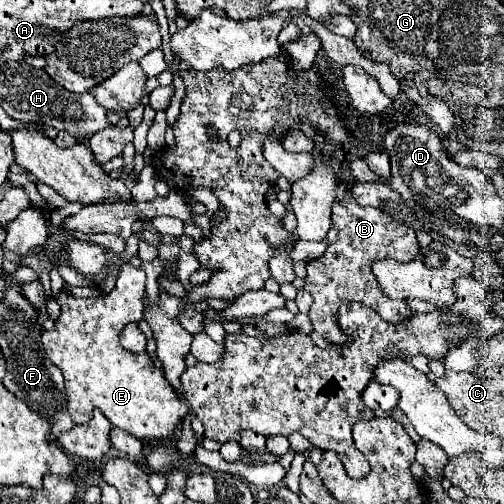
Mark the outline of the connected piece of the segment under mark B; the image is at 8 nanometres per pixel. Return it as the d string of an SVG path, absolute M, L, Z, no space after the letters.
M349 193L345 195L343 201L333 203L333 225L339 231L337 241L329 243L327 251L321 257L307 263L305 291L309 291L313 297L313 305L309 311L313 329L329 343L343 345L348 337L335 323L335 315L341 303L345 301L359 301L367 307L373 307L385 321L395 325L413 317L413 311L405 299L389 299L387 295L383 295L371 267L375 261L383 259L395 259L399 263L413 261L419 251L419 241L415 237L415 231L379 209L359 207L355 197Z

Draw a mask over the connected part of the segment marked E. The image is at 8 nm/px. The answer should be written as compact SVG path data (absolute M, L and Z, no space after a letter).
M123 265L117 277L115 289L103 299L75 299L65 293L59 295L61 315L55 323L53 331L43 333L43 347L51 361L65 375L65 391L69 395L69 413L75 425L83 425L91 419L93 409L101 409L101 413L125 433L137 439L169 439L173 429L179 425L181 417L187 415L189 407L175 395L173 387L163 379L163 371L147 357L147 353L131 353L119 345L119 333L127 323L135 323L143 319L143 299L145 299L145 271L141 267Z

